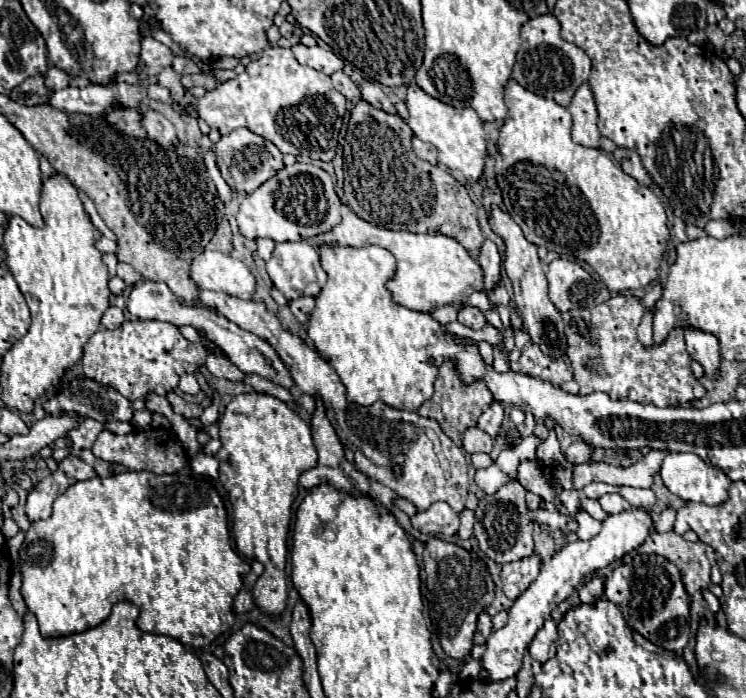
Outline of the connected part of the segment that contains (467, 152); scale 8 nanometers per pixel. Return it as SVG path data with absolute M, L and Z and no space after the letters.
M416 82L408 86L406 106L410 112L408 126L412 128L414 136L438 148L438 164L444 164L450 170L458 170L468 182L476 182L484 172L486 158L486 142L480 116L472 108L452 108L450 104L428 96Z

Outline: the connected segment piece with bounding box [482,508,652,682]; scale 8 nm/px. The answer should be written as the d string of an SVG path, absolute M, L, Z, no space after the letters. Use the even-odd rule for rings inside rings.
M632 510L632 512L620 512L614 516L608 516L602 524L602 530L598 536L592 540L576 540L564 546L560 552L552 556L552 560L542 564L542 570L538 578L528 586L526 592L522 592L512 608L510 608L510 618L504 628L492 632L492 636L486 642L486 652L482 656L482 668L488 672L490 682L500 682L506 678L516 676L516 672L522 666L522 656L530 644L530 640L536 636L540 626L544 624L544 618L552 612L556 604L566 600L572 590L576 588L578 582L582 582L586 576L590 576L594 570L604 568L616 560L620 560L626 552L638 548L652 526L652 518L646 510Z

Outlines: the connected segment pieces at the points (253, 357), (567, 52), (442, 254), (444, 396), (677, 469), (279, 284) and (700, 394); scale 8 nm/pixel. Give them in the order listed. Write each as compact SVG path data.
M144 280L140 286L136 286L130 292L126 306L128 306L128 312L132 316L142 318L142 320L164 320L164 322L170 322L174 326L192 326L198 332L202 332L210 342L214 342L242 372L258 374L258 376L262 376L266 380L272 380L274 384L278 384L282 388L294 386L294 382L290 378L290 372L286 370L286 366L282 364L282 360L278 358L278 354L274 352L274 348L266 340L262 340L256 334L250 334L250 332L238 328L236 324L232 324L230 320L226 320L224 316L220 316L214 310L208 310L204 306L190 306L190 304L186 304L184 300L180 300L168 288L168 284Z
M552 14L528 20L522 26L522 48L518 50L512 78L526 90L552 98L560 106L568 106L576 88L590 76L590 58L574 44L560 38L560 24Z
M342 206L342 222L332 228L328 234L320 234L314 238L318 244L344 244L344 246L366 246L376 244L390 250L396 256L396 276L388 282L388 290L392 292L394 302L416 310L416 312L434 312L442 306L458 308L458 322L472 328L482 330L488 322L480 308L468 306L466 298L474 292L486 292L484 288L484 270L482 266L468 254L468 250L448 238L444 234L412 234L412 232L396 232L374 226L362 218L358 218L348 206Z
M444 362L444 364L440 366L440 374L438 374L438 380L436 380L436 384L434 384L434 396L418 408L418 414L436 420L436 422L440 424L442 432L444 432L450 440L454 440L456 444L460 444L462 438L464 438L464 430L476 426L480 414L482 414L484 410L488 410L492 402L494 402L492 392L486 388L484 382L474 382L474 384L466 386L466 384L456 376L454 366L452 366L450 362Z
M670 452L670 454L662 460L660 476L662 476L664 486L666 486L672 494L680 496L680 498L686 500L686 502L692 500L692 502L706 502L706 504L716 506L716 504L722 504L722 502L726 500L726 496L728 496L728 486L730 486L728 476L726 476L720 468L704 462L704 460L702 460L700 456L696 456L696 454L674 454L674 452Z
M302 240L302 242L282 242L276 244L272 258L266 262L266 272L270 276L270 280L274 282L274 286L288 298L288 300L296 300L300 296L316 296L324 284L326 284L326 272L320 266L320 258L318 258L318 250L314 244Z
M618 294L592 310L580 308L564 314L564 334L568 340L566 354L572 364L574 380L580 386L580 394L606 392L610 398L634 400L660 408L684 406L706 396L706 388L692 374L692 356L686 352L680 328L672 328L662 344L644 346L638 340L636 330L646 312L648 308L642 304L642 298Z

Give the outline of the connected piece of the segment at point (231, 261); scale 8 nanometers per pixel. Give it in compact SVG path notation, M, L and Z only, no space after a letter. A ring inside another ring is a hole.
M216 250L194 256L190 276L202 290L224 292L242 300L250 300L256 288L256 280L242 260Z

